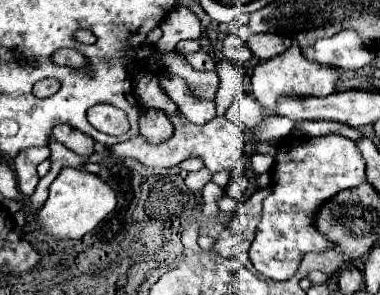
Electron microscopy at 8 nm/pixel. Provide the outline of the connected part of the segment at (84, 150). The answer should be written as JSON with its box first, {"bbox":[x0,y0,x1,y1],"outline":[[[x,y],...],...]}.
{"bbox":[52,124,96,156],"outline":[[[58,124],[58,126],[54,126],[52,134],[54,134],[54,138],[56,138],[58,142],[62,142],[62,144],[68,146],[70,150],[78,152],[80,156],[90,156],[90,154],[94,152],[96,142],[94,142],[90,136],[86,136],[84,132],[78,132],[76,128],[70,128],[68,124]]]}

